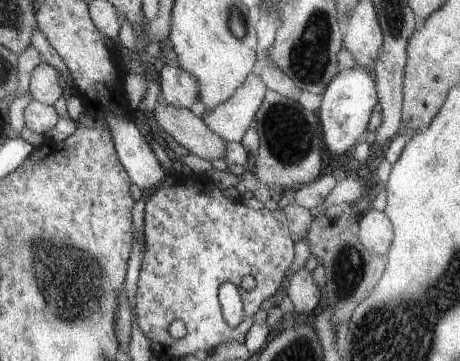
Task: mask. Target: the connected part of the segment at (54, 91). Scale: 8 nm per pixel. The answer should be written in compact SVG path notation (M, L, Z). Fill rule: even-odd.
M42 61L32 69L28 91L32 100L52 106L62 95L58 76L59 73L51 65Z

